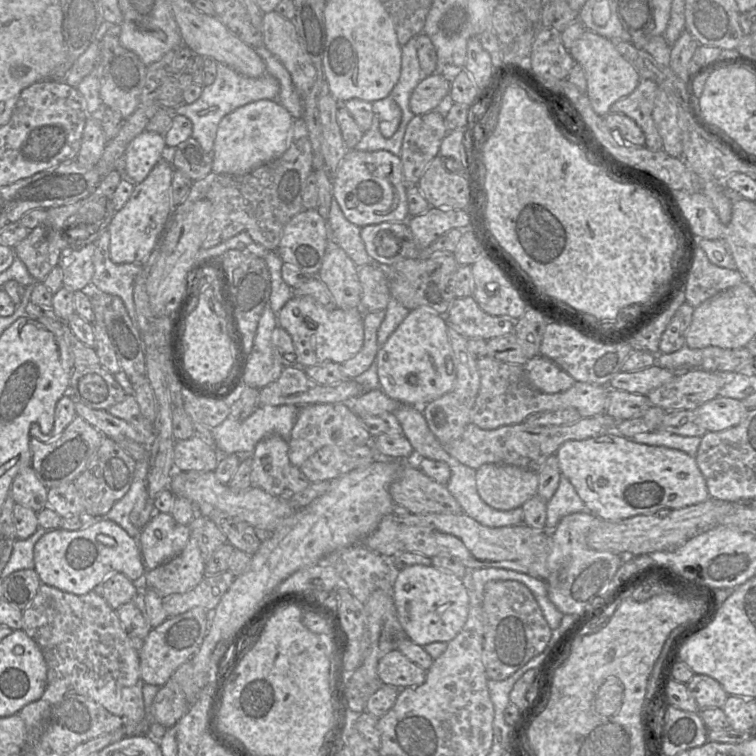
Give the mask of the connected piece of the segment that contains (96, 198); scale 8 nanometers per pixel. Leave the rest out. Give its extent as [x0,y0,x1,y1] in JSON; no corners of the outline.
[13,170,124,281]

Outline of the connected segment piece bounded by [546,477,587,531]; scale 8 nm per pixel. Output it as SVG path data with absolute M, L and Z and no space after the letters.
M561 477L556 492L547 501L546 529L551 531L566 515L586 511L586 506L573 485Z

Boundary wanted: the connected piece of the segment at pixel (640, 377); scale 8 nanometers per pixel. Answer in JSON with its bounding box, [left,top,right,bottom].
[606,365,677,395]

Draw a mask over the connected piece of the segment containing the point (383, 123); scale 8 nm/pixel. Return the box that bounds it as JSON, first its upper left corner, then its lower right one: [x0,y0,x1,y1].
[353,38,428,156]

